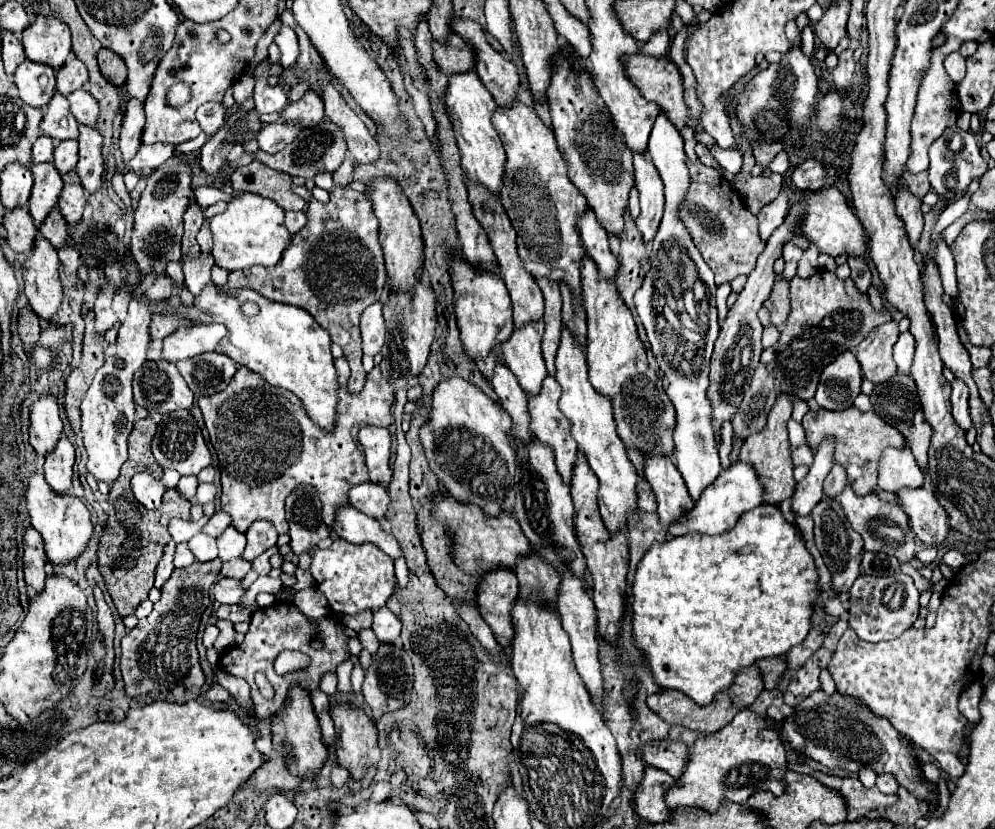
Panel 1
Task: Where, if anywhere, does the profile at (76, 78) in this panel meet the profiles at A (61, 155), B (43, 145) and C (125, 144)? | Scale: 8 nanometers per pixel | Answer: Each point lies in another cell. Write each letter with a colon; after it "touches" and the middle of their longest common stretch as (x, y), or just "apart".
A: apart
B: apart
C: apart

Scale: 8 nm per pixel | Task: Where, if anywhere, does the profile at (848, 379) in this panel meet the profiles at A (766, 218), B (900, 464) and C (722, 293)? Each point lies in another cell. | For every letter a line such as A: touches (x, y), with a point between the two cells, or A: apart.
A: apart
B: apart
C: apart

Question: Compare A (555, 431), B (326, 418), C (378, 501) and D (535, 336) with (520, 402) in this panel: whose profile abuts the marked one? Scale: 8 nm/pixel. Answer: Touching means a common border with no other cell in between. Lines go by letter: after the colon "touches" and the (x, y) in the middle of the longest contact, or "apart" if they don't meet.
A: touches (529, 415)
B: apart
C: apart
D: touches (514, 376)

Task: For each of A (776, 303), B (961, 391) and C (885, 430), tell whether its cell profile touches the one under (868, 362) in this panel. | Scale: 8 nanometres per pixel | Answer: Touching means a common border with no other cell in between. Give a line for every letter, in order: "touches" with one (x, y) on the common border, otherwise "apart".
A: apart
B: apart
C: apart

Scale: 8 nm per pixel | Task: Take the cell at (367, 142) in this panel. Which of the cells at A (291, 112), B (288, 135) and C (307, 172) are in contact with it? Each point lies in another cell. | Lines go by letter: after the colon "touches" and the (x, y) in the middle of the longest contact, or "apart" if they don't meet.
A: touches (324, 107)
B: apart
C: touches (341, 133)

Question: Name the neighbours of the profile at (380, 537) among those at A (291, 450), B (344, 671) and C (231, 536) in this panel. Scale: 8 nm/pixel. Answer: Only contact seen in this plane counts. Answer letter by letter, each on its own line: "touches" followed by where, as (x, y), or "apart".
A: touches (336, 512)
B: apart
C: apart

